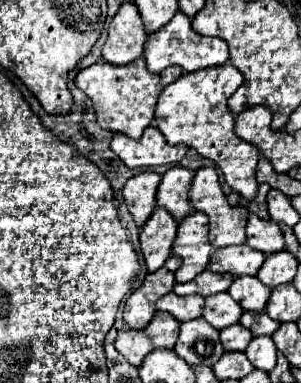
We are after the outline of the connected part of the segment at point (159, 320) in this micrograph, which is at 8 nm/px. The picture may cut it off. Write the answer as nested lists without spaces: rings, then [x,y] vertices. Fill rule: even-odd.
[[[157,311],[151,323],[139,331],[119,331],[115,349],[131,363],[141,365],[153,349],[173,349],[179,335],[179,321],[171,313]]]

